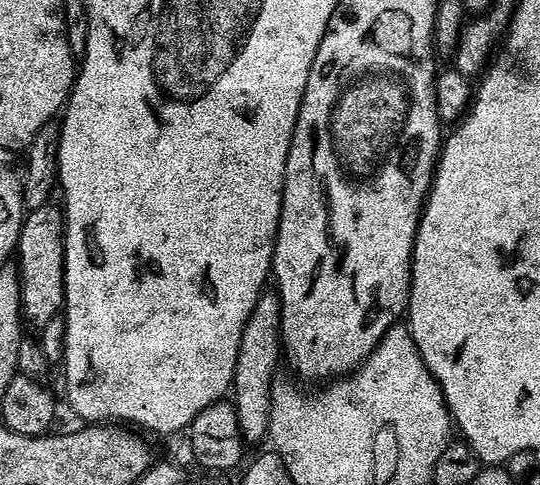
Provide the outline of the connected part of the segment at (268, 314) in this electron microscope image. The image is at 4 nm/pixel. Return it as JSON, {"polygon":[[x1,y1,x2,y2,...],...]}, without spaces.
{"polygon":[[266,289,262,291,251,317,245,323,231,388,231,402,237,414,241,438,246,444,252,445,268,436,275,382,273,370,277,367,277,358,280,360,282,355,281,299,276,290]]}

